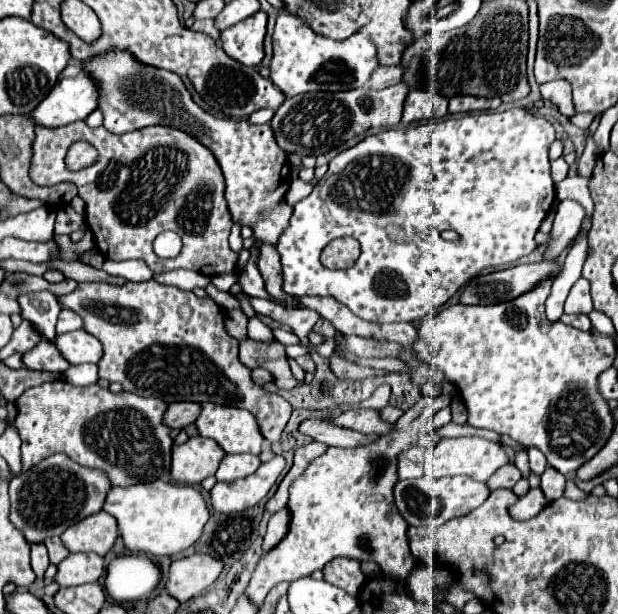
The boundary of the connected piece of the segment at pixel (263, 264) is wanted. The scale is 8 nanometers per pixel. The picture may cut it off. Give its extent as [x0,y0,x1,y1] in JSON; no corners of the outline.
[254,241,294,305]

